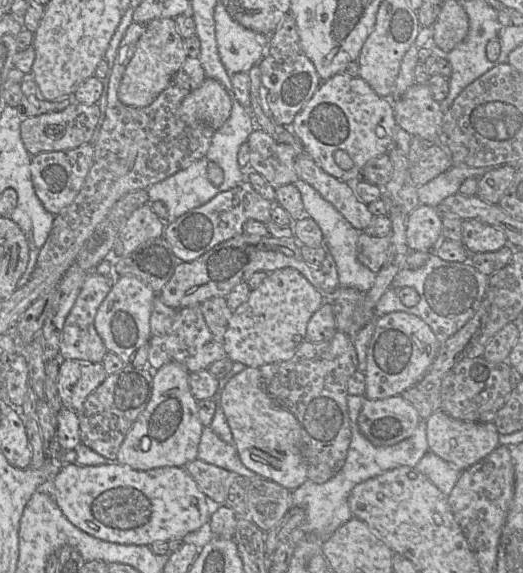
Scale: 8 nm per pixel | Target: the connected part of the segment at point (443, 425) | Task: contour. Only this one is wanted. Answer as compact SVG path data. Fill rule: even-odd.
M438 410L426 420L429 451L460 471L478 463L494 451L499 444L499 433L492 422L469 422L453 418L443 410Z

